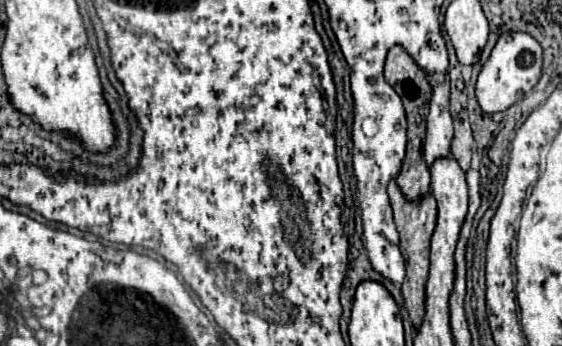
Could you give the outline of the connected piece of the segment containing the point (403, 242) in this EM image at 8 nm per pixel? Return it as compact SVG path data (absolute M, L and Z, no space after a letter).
M392 179L388 183L388 195L390 195L390 205L394 209L394 221L400 233L400 249L406 261L406 279L402 285L402 297L404 297L404 307L410 313L410 319L414 323L414 327L418 327L422 323L424 317L424 287L426 287L426 277L428 277L428 253L430 253L430 237L434 233L434 225L436 225L436 199L426 193L416 201L408 201L396 179Z

